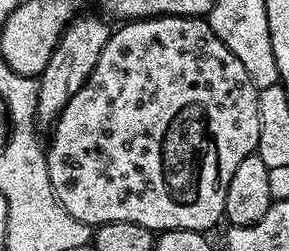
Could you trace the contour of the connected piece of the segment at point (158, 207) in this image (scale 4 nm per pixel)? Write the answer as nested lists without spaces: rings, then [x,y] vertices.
[[[150,16],[146,20],[131,20],[115,27],[108,38],[108,46],[100,54],[100,62],[92,70],[92,74],[76,90],[68,106],[58,115],[57,124],[53,125],[54,137],[49,137],[46,148],[48,162],[48,178],[52,182],[52,190],[56,198],[72,214],[72,218],[80,218],[80,222],[91,226],[108,222],[136,222],[139,226],[148,226],[156,234],[167,232],[173,228],[206,232],[224,216],[224,202],[228,194],[228,182],[232,182],[232,174],[236,174],[236,166],[244,162],[244,158],[255,155],[258,150],[261,132],[261,112],[258,109],[259,89],[252,86],[252,78],[244,70],[244,65],[236,59],[236,54],[216,38],[205,19],[196,16]]]

